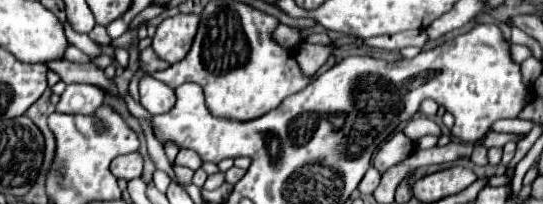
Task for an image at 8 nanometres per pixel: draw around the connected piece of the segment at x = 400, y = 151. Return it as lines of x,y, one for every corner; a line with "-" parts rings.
397,132
391,140
387,140
381,150
375,154
373,158
373,166
383,174
387,168
399,164
401,160
405,160
407,156
411,156
415,150
415,144
403,134
403,132

